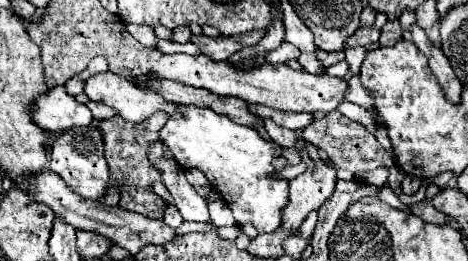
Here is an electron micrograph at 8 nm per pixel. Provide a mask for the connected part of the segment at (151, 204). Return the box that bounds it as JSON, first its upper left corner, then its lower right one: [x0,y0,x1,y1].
[99,115,167,219]

